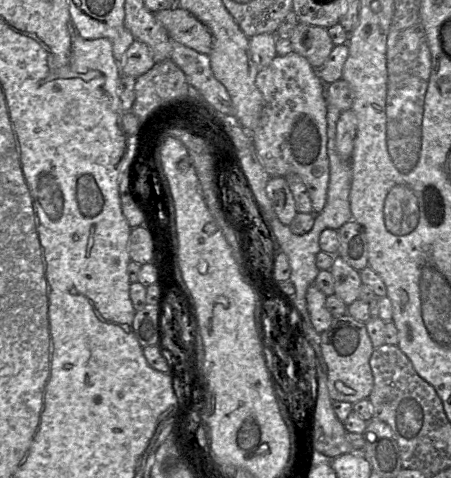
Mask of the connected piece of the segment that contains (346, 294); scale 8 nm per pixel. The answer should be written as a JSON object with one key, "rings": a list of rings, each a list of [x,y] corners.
{"rings":[[[334,256],[334,262],[329,269],[334,279],[334,294],[347,306],[359,298],[362,284],[359,271],[351,267],[340,256]]]}

